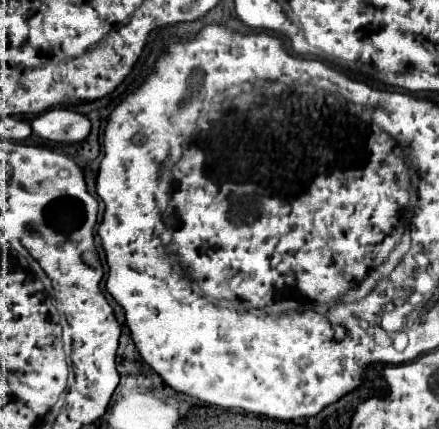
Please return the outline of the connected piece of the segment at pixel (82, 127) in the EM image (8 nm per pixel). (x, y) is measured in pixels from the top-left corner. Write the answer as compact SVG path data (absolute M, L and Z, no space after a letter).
M53 108L53 110L39 114L31 122L31 128L43 140L77 144L89 136L91 122L83 114L77 114L73 110Z

